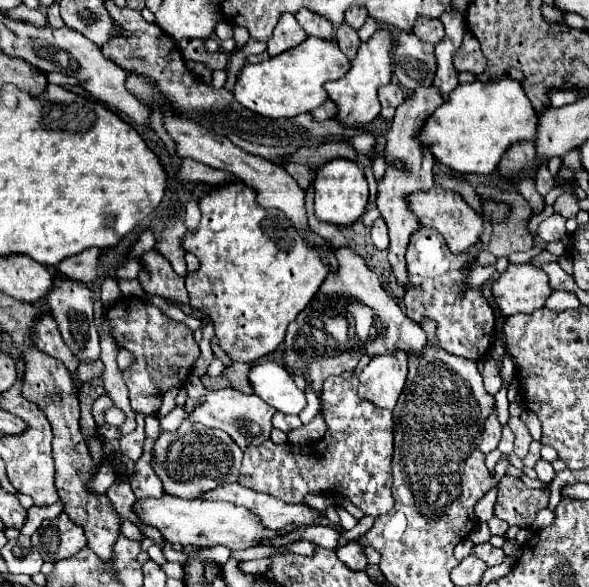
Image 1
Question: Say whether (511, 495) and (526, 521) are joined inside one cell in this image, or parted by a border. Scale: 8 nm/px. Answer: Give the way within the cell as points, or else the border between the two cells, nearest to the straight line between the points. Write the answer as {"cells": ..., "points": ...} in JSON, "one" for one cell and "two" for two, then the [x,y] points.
{"cells":"one","points":[[526,517]]}

